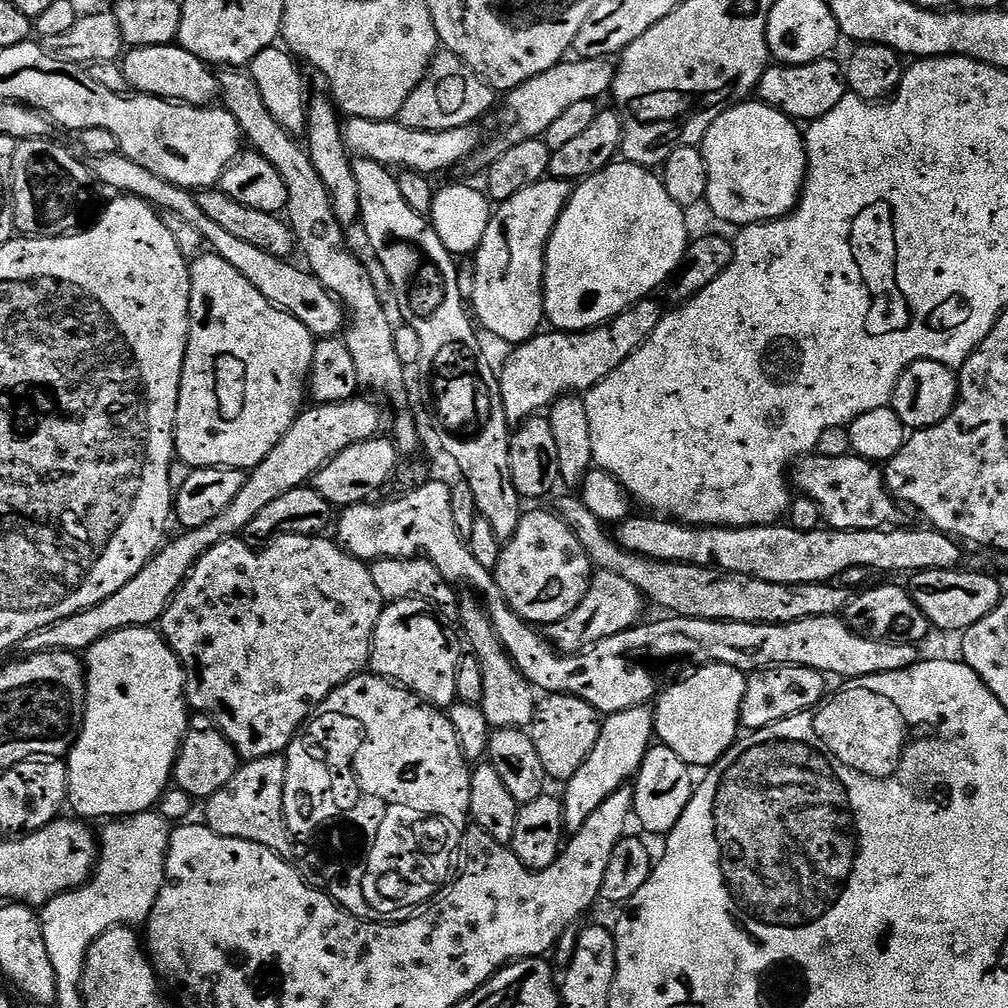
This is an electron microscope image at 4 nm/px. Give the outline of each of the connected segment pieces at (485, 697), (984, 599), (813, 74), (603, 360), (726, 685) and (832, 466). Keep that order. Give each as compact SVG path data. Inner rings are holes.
M472 594L467 595L461 595L458 600L461 624L459 627L462 629L462 636L467 647L468 644L472 647L469 649L482 666L482 702L479 704L482 714L486 714L486 722L490 722L493 730L497 728L527 729L536 713L537 689L533 688L532 683L522 675L516 663L510 658L510 654L505 650L494 630L483 599Z
M937 570L935 572L918 572L911 577L912 584L907 585L908 593L911 594L913 602L922 610L922 614L928 619L933 629L941 628L944 632L963 633L965 628L982 622L1000 604L1002 593L1000 584L992 576L984 572L964 572L965 570Z
M825 58L809 64L773 63L762 74L755 95L759 103L770 105L791 120L811 122L822 118L822 114L830 114L830 110L834 110L834 106L838 106L838 102L842 102L849 92L845 65L841 61L839 64L836 58Z
M656 298L640 300L633 308L627 308L596 328L584 332L544 330L531 336L524 344L517 344L499 369L502 402L509 425L518 426L523 420L543 413L552 407L560 396L583 394L602 378L609 376L634 350L638 350L654 334L658 322L662 322L665 309Z
M706 664L693 672L696 672L693 676L670 685L664 697L662 692L655 701L654 736L659 743L674 750L678 758L692 765L693 769L704 770L717 764L741 735L740 711L743 699L746 698L748 676L734 666L725 664Z
M819 454L803 457L794 468L794 488L801 497L818 502L824 515L824 524L837 532L887 529L905 523L900 513L901 505L889 492L888 483L884 480L883 467L855 454L842 458L826 458Z

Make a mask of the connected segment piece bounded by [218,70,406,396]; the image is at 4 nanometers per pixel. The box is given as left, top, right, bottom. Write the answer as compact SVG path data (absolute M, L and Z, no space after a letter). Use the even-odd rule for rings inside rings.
M224 70L219 73L220 90L222 93L223 107L227 108L230 114L238 122L243 139L248 140L253 149L265 156L272 166L282 174L282 182L286 182L286 194L288 195L288 207L286 209L286 219L292 226L292 232L296 235L299 251L304 251L303 263L310 269L312 275L326 286L326 290L331 292L340 301L346 313L346 339L351 356L354 357L354 366L358 369L361 389L369 388L372 392L381 392L384 396L400 396L404 392L404 372L406 365L402 358L398 358L397 351L394 350L394 334L396 328L392 320L388 317L388 312L384 309L385 301L374 288L374 282L368 273L368 264L360 261L352 253L352 248L348 245L348 236L345 225L338 222L334 214L334 206L330 194L326 190L326 185L322 178L318 178L318 170L314 170L314 162L310 162L307 147L295 135L289 133L277 119L267 110L259 88L252 80L247 71L244 70Z

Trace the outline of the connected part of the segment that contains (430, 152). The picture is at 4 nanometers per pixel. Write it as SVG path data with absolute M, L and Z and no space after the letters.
M353 116L343 121L344 145L349 153L365 160L386 164L393 170L418 172L421 176L435 177L435 172L444 172L455 164L467 161L481 147L479 127L467 124L450 130L414 130L395 120L367 120Z

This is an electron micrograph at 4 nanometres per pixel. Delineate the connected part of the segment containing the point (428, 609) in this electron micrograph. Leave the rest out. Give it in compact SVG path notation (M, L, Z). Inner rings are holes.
M428 600L385 603L372 635L370 668L375 675L411 688L414 694L418 694L429 704L447 710L457 703L456 683L462 640L457 629L444 624L443 618L436 612L439 612L437 605Z

